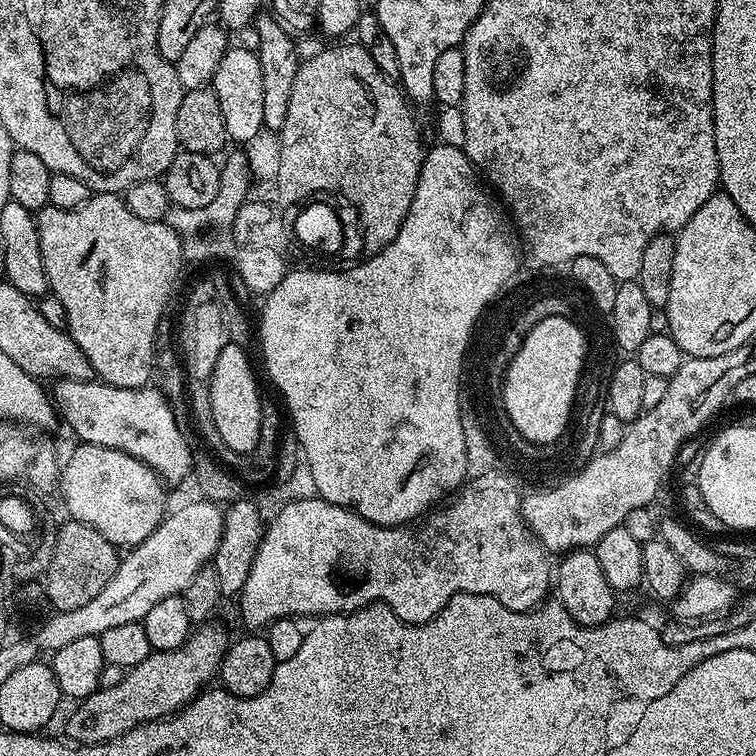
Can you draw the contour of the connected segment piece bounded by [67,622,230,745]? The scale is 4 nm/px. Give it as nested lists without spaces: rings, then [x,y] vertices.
[[[204,622],[189,635],[188,641],[178,650],[169,652],[153,652],[145,660],[138,662],[138,666],[127,669],[118,682],[118,686],[109,688],[99,687],[94,694],[90,694],[85,700],[79,701],[76,708],[68,716],[69,741],[81,744],[105,744],[108,740],[118,738],[130,730],[134,730],[140,724],[151,724],[158,720],[176,715],[187,704],[191,704],[201,692],[205,691],[208,679],[215,677],[220,670],[220,663],[226,654],[230,643],[227,636],[216,622]]]

